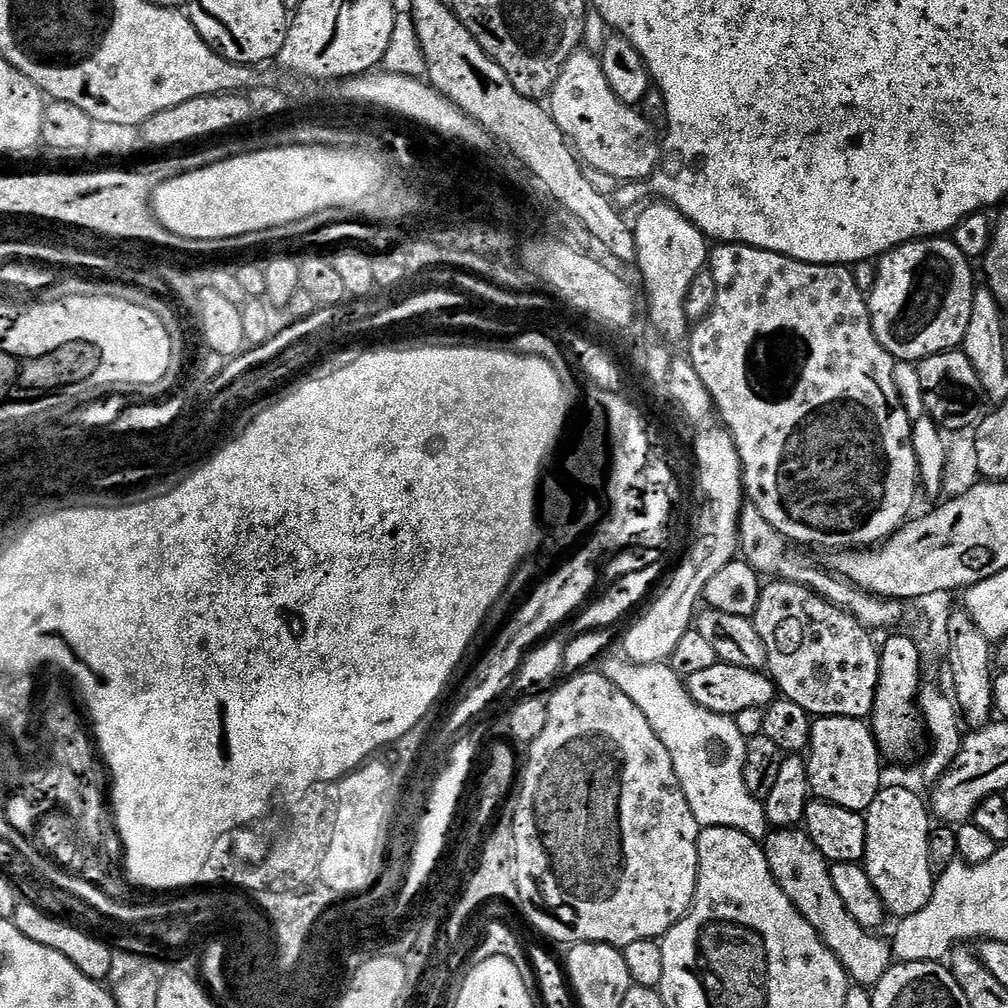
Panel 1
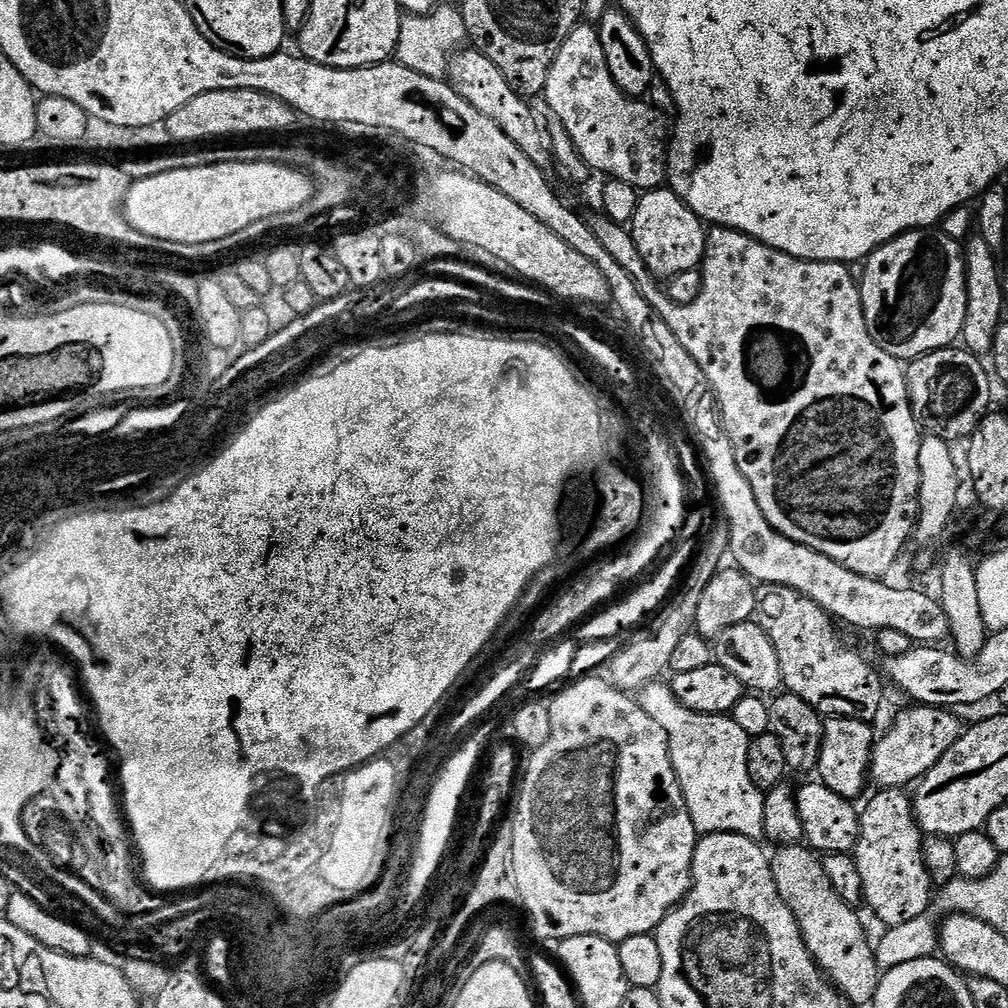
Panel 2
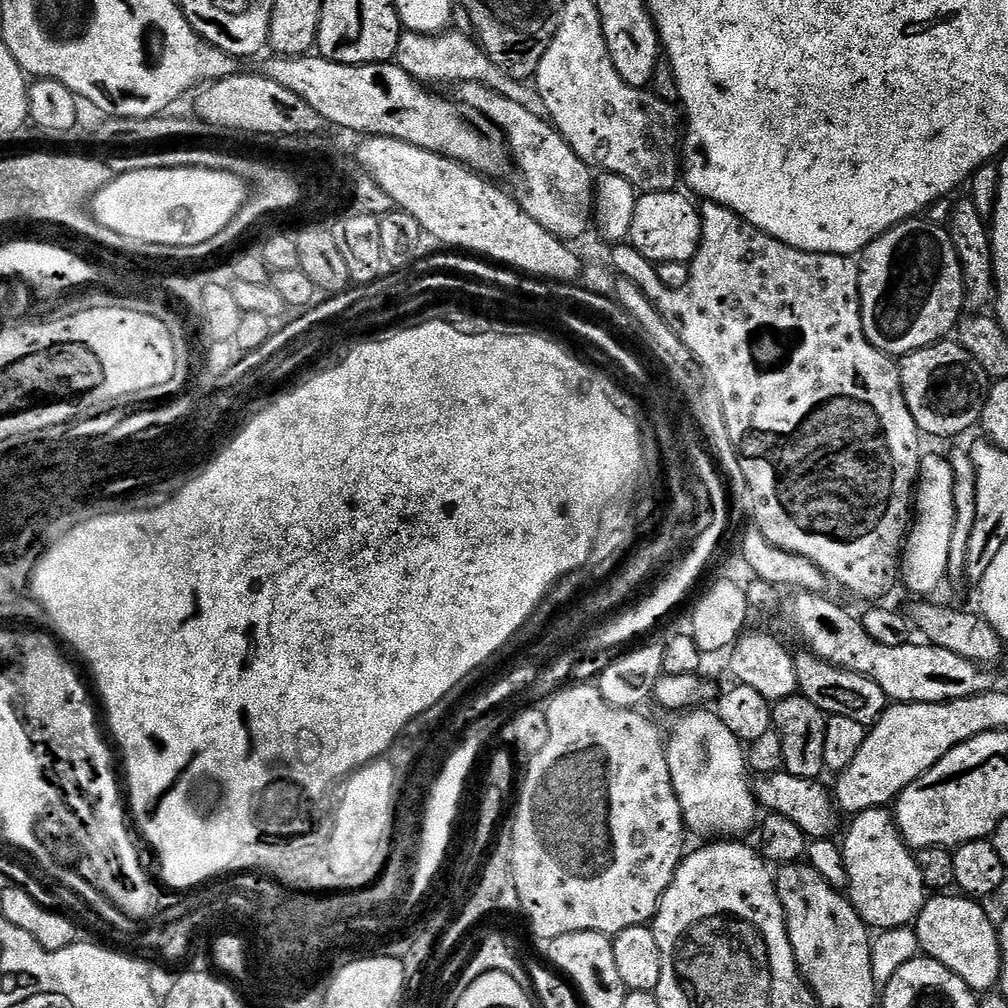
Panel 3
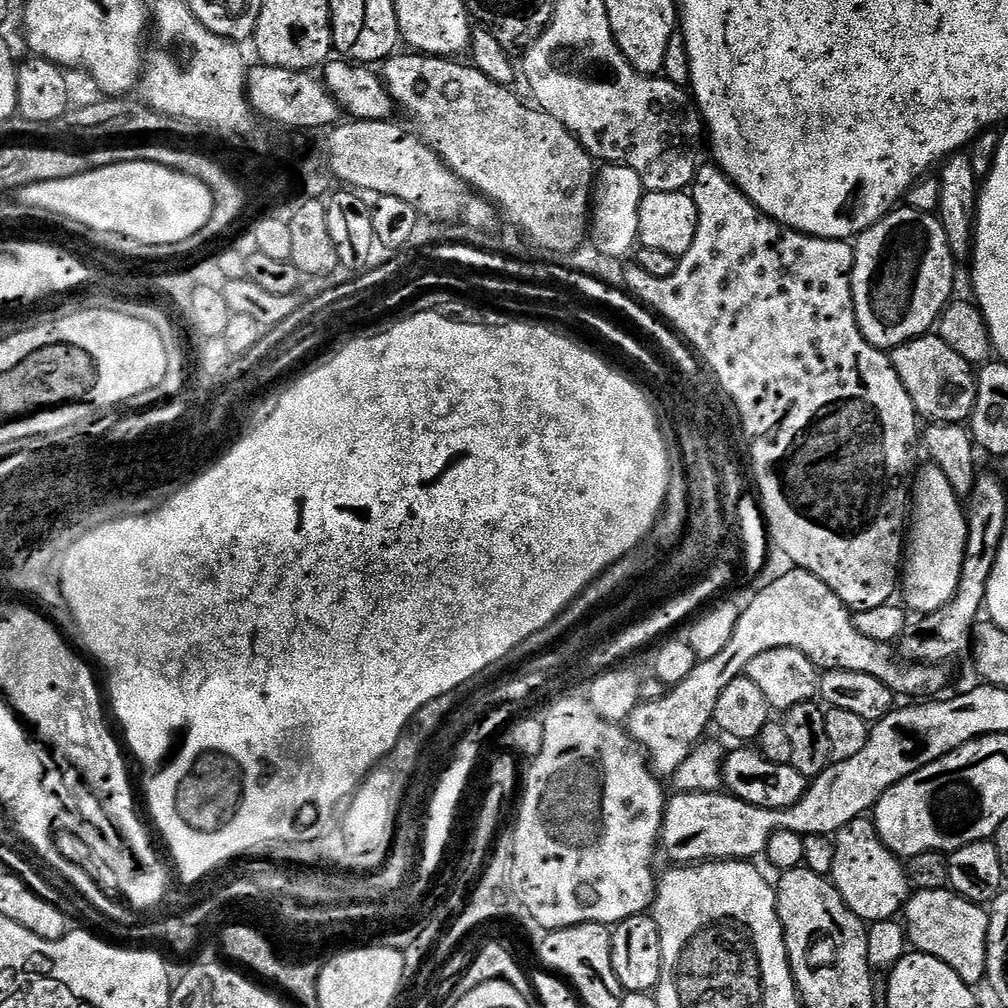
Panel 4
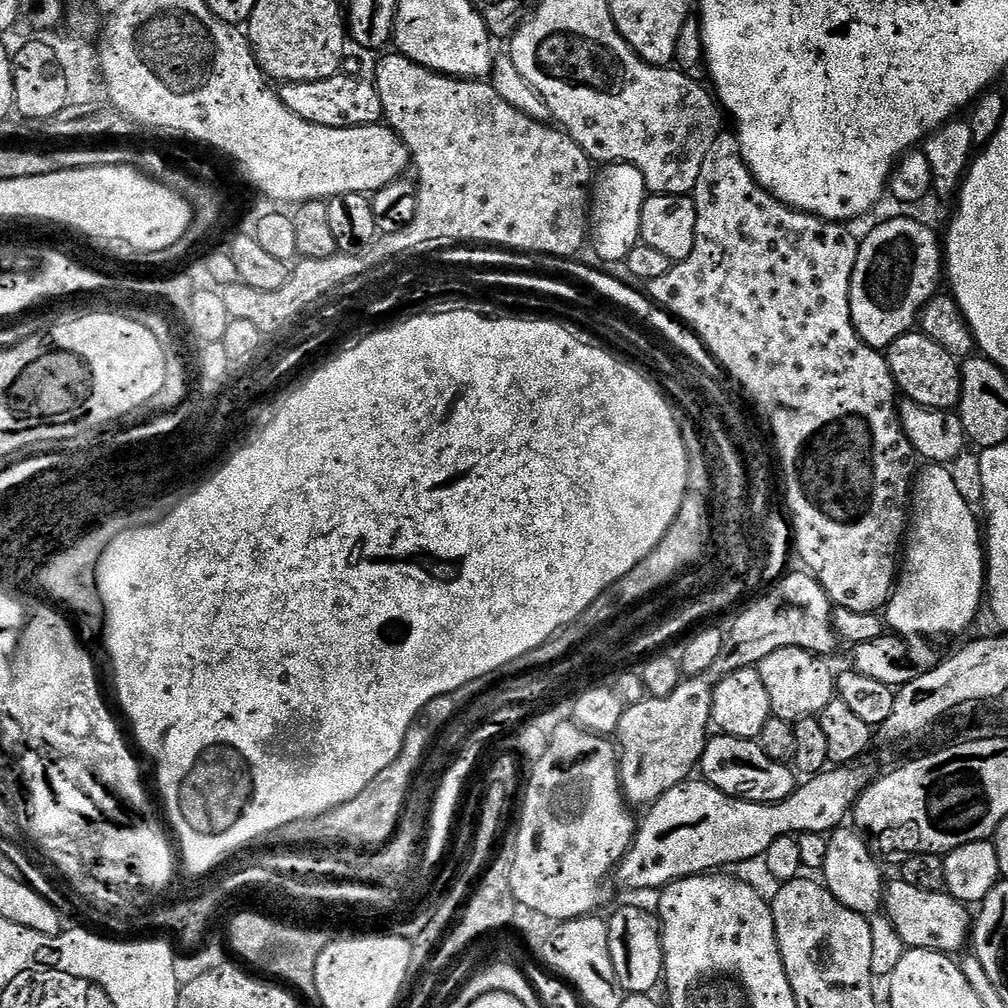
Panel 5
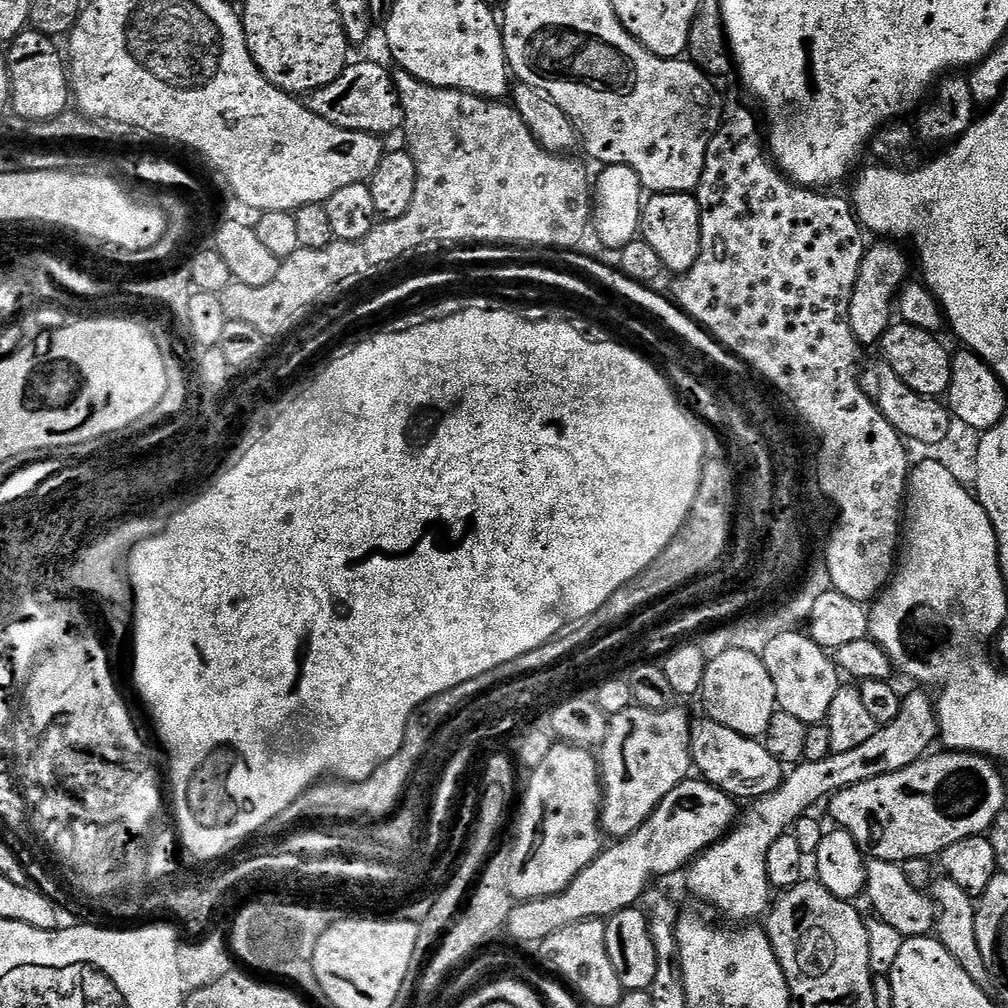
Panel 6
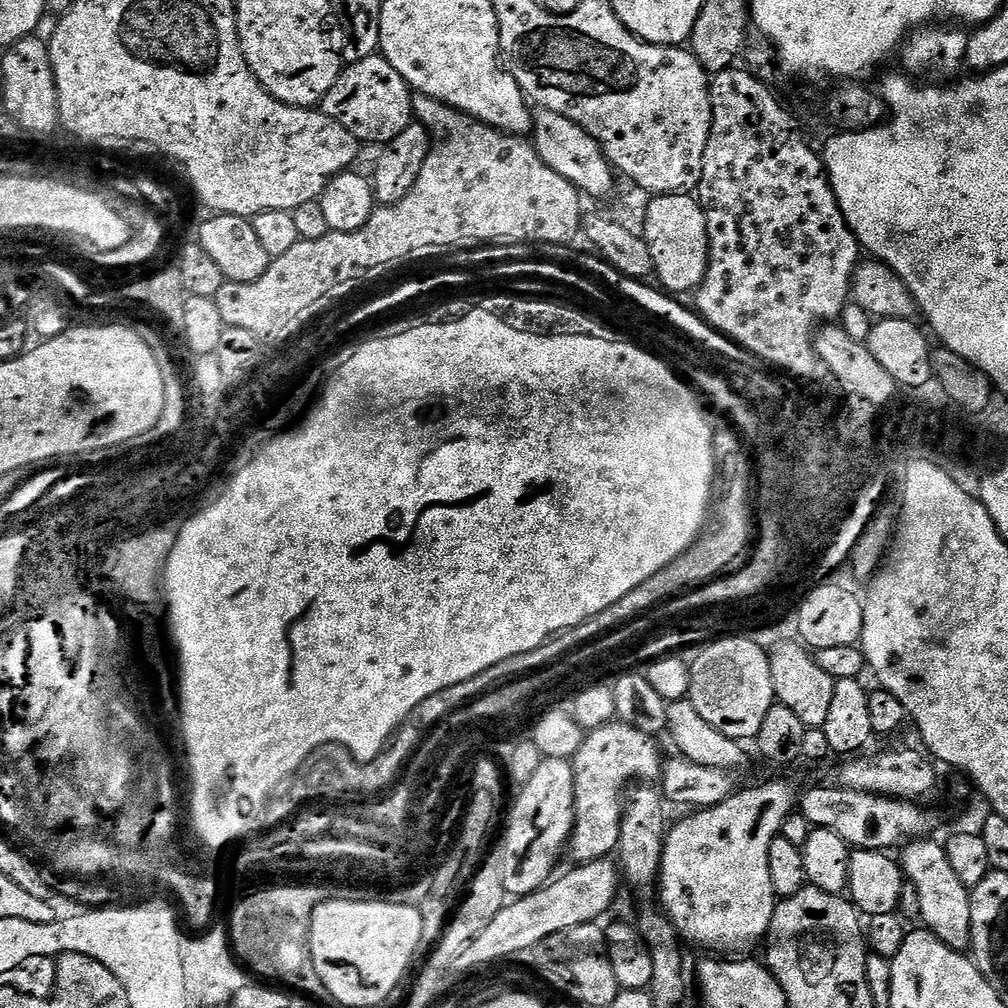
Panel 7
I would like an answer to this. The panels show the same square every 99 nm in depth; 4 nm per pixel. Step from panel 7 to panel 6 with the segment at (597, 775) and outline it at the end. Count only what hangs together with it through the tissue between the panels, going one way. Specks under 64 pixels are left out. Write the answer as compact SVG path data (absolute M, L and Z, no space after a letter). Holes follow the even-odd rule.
M631 706L610 716L606 738L598 747L602 785L600 827L608 838L634 834L648 816L693 771L693 721L680 708L669 706L659 712Z

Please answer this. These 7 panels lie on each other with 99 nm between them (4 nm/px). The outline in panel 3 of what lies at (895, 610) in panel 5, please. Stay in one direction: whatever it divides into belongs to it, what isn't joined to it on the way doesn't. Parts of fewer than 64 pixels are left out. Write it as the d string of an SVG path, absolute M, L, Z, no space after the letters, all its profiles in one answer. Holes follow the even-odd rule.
M925 455L920 462L920 475L914 489L914 519L911 521L908 535L902 549L902 559L898 573L902 584L912 592L917 592L920 598L928 598L932 591L948 576L948 563L950 562L950 540L954 538L954 474L952 462L947 455Z

